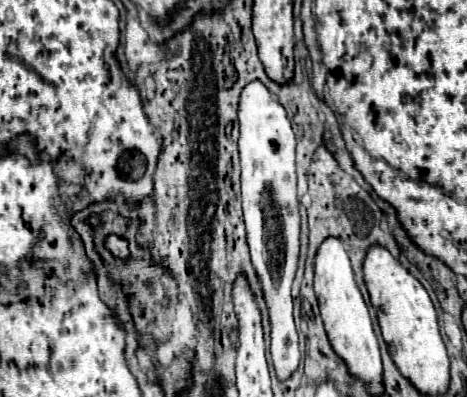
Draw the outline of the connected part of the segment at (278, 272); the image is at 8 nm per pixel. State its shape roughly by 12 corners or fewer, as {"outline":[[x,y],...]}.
{"outline":[[262,82],[240,98],[242,208],[278,380],[300,362],[296,138]]}

